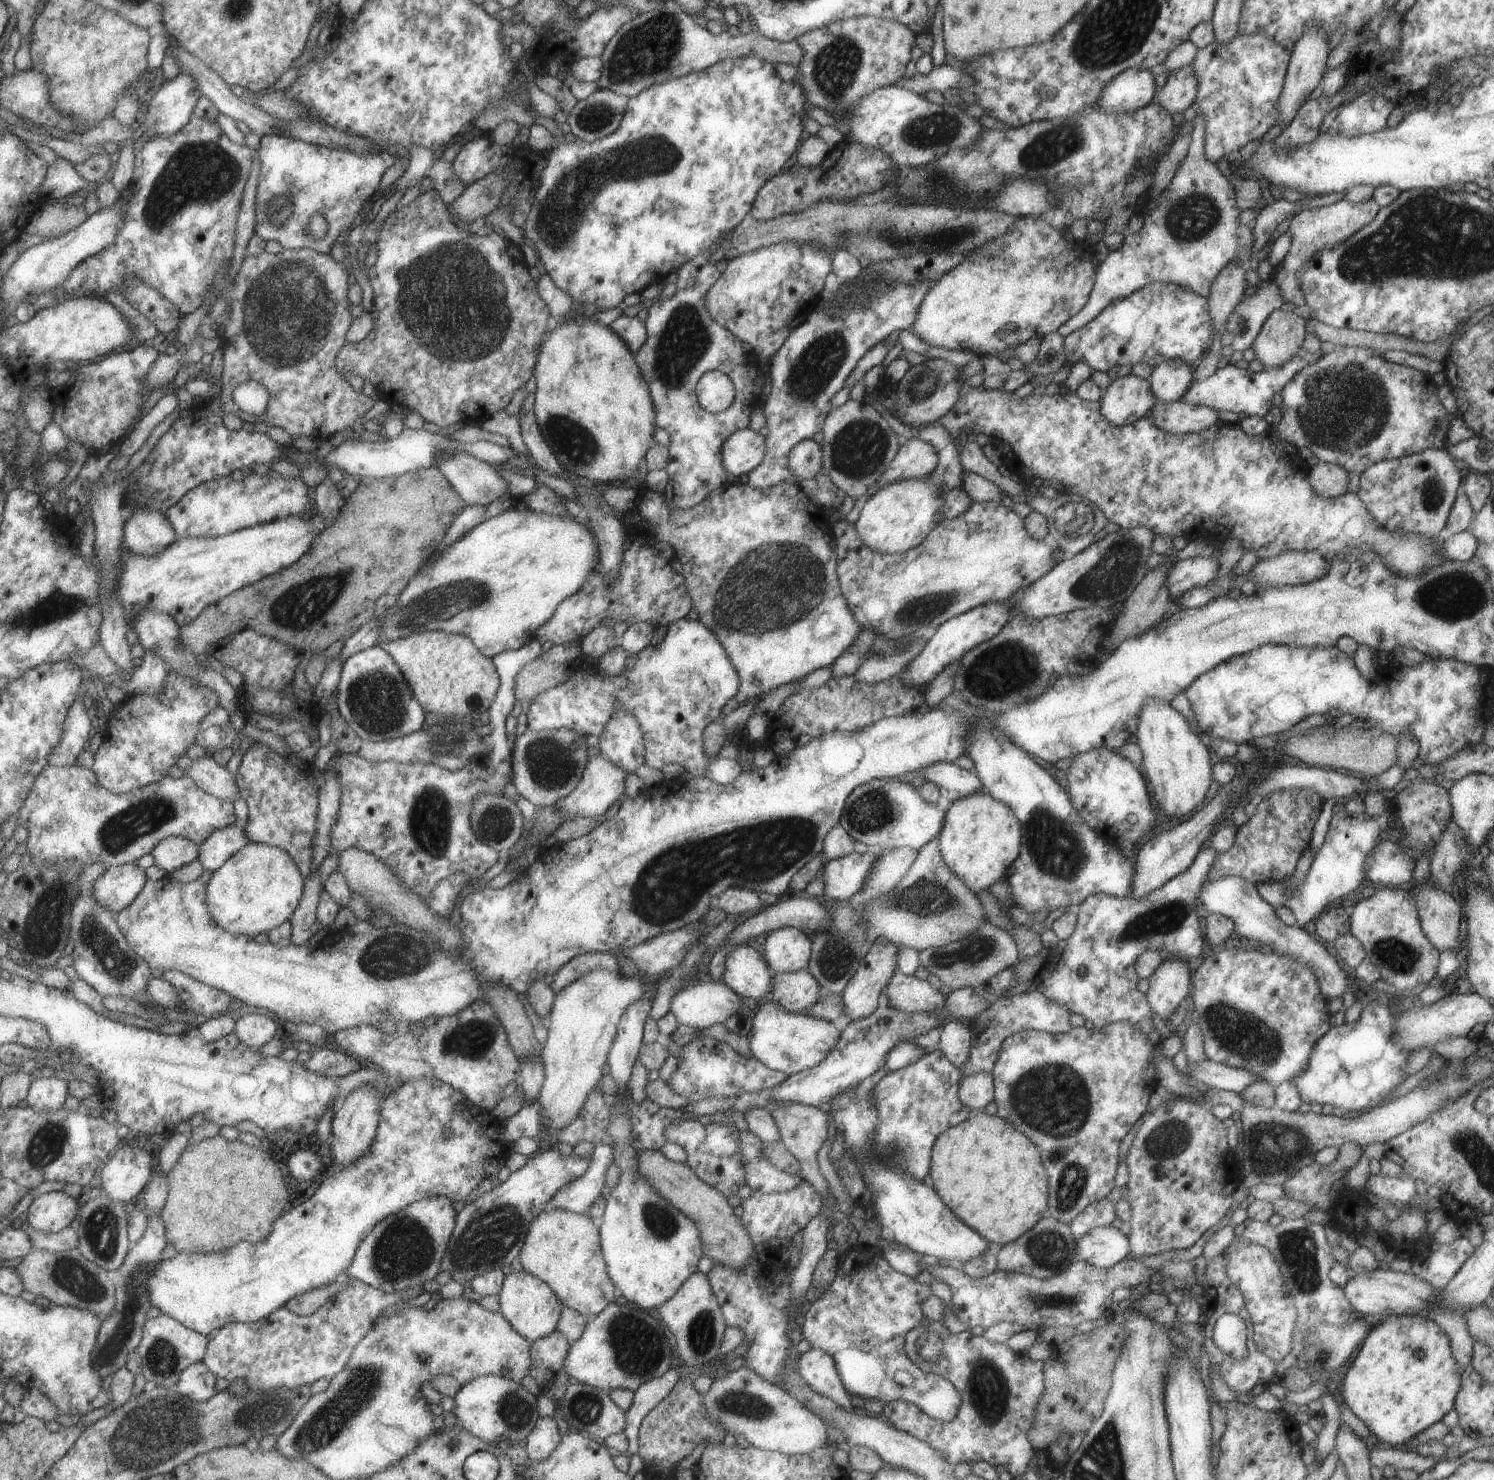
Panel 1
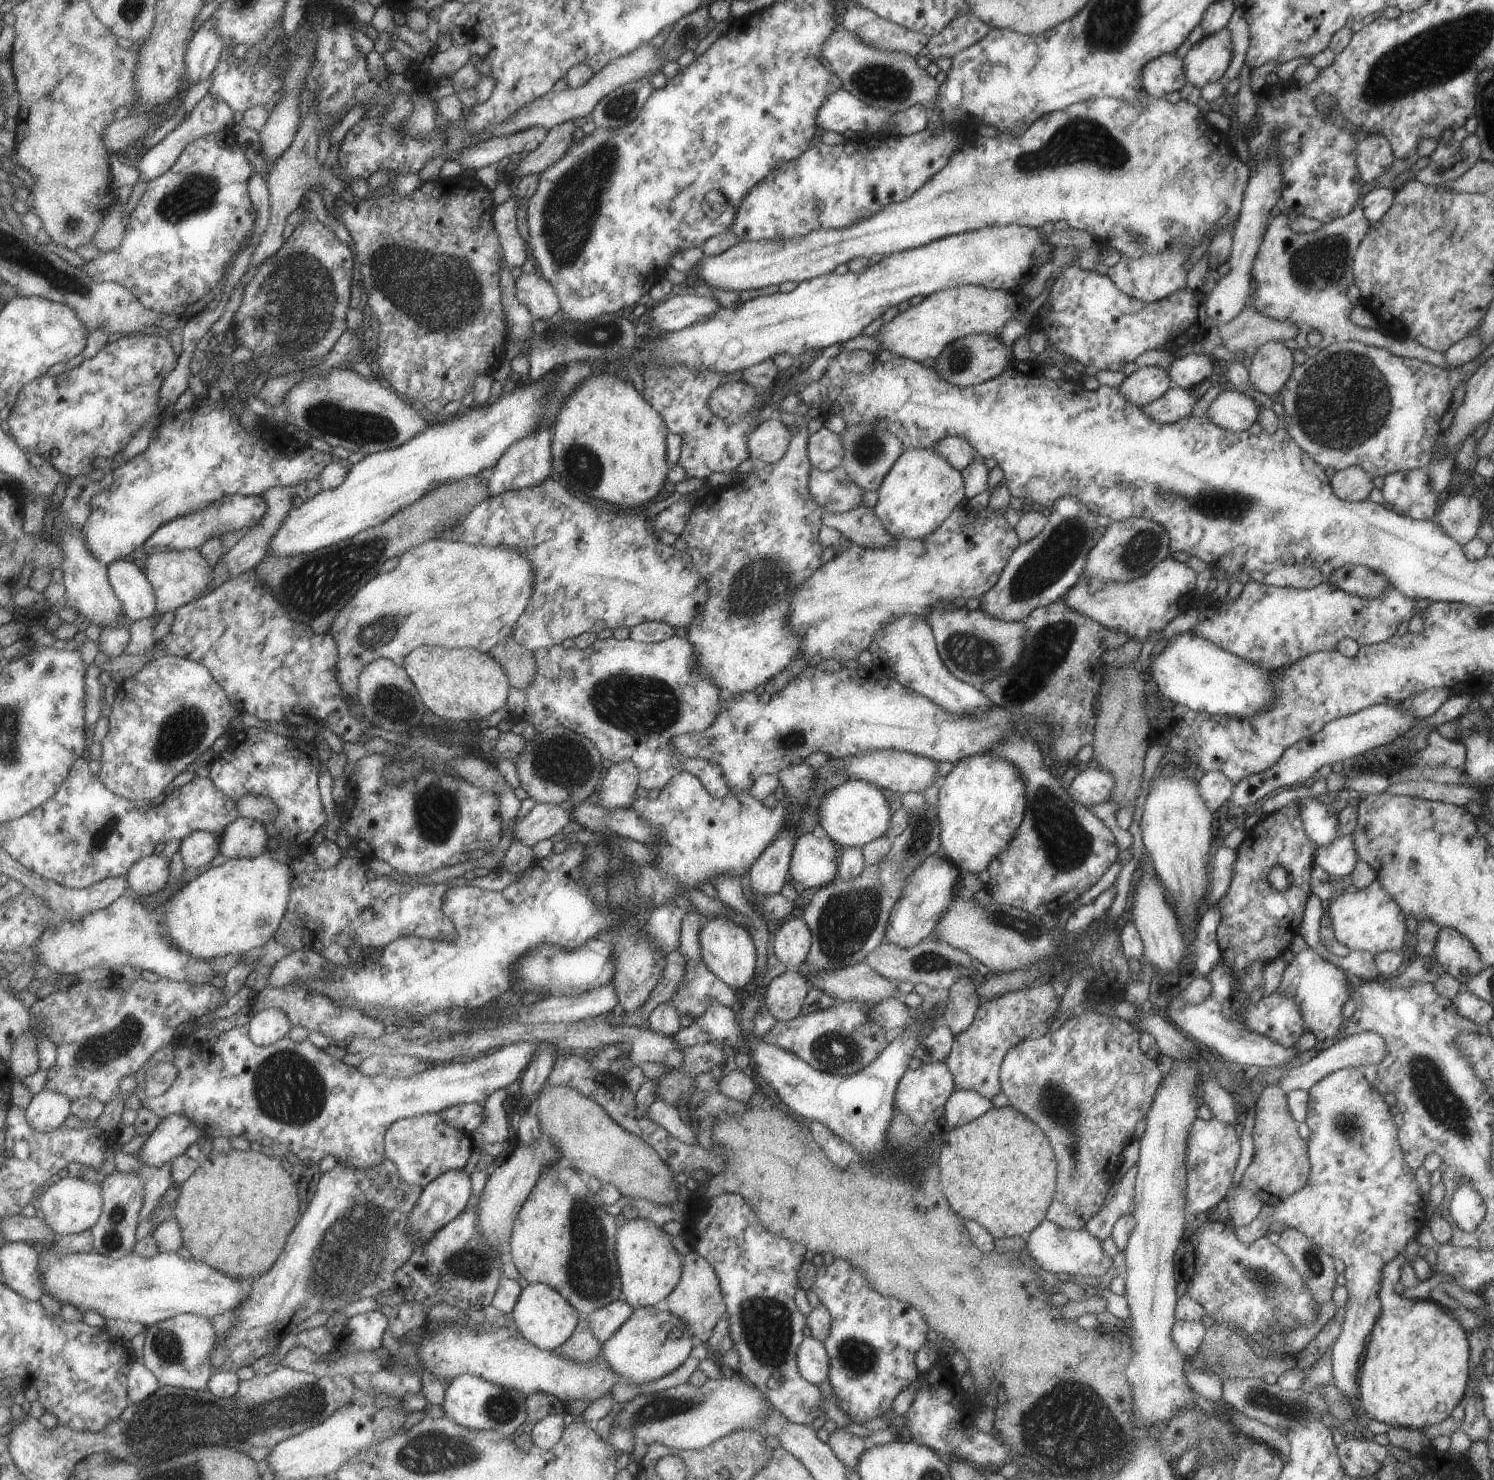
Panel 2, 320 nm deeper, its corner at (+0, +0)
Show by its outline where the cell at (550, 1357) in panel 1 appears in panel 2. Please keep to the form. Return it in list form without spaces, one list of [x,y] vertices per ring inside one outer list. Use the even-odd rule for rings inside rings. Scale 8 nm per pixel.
[[[580,1317],[571,1336],[559,1346],[557,1353],[576,1363],[587,1362],[602,1351],[602,1344],[593,1336],[588,1320]]]

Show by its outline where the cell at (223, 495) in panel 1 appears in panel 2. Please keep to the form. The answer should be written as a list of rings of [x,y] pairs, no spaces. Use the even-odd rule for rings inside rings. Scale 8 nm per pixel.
[[[229,495],[215,504],[209,505],[201,512],[191,513],[186,517],[179,517],[170,523],[159,527],[149,540],[140,548],[142,555],[154,555],[161,551],[200,549],[206,540],[225,532],[239,528],[254,527],[267,514],[268,502],[263,495]]]

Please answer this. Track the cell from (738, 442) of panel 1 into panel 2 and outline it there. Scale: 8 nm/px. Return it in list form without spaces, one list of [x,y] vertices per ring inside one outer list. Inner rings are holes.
[[[771,417],[755,426],[746,445],[753,462],[762,466],[778,461],[785,454],[791,434],[781,420]]]

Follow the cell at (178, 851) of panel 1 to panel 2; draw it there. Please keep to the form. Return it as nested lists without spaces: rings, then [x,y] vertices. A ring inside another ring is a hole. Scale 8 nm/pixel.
[[[197,831],[182,840],[179,851],[183,853],[187,866],[205,866],[219,856],[221,845],[222,838],[214,832]]]

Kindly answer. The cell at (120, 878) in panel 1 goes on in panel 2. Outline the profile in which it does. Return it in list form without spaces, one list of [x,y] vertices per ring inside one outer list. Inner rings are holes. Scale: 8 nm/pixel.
[[[164,855],[142,858],[128,874],[131,893],[148,896],[161,892],[172,880],[171,861]]]

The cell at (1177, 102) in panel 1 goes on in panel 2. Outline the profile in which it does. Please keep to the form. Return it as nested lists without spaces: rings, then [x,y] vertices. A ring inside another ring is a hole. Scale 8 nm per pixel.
[[[1226,27],[1213,34],[1204,34],[1199,42],[1191,45],[1182,58],[1186,81],[1199,88],[1218,81],[1231,62],[1231,49],[1231,36]]]

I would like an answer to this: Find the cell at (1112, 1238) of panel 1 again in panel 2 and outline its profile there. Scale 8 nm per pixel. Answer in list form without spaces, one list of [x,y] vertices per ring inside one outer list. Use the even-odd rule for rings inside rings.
[[[1045,1218],[1037,1225],[1037,1228],[1025,1236],[1025,1242],[1030,1259],[1039,1268],[1053,1274],[1065,1272],[1069,1275],[1099,1276],[1101,1278],[1112,1267],[1111,1258],[1103,1254],[1101,1241],[1091,1236],[1085,1228],[1081,1230],[1064,1229]]]

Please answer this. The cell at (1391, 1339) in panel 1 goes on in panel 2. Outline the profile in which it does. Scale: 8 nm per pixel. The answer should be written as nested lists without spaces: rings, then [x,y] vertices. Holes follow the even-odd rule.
[[[1405,1253],[1396,1256],[1393,1260],[1386,1262],[1381,1269],[1382,1280],[1380,1284],[1379,1292],[1377,1297],[1379,1297],[1380,1304],[1380,1315],[1376,1318],[1375,1324],[1371,1329],[1371,1336],[1369,1336],[1369,1344],[1367,1344],[1367,1350],[1365,1352],[1365,1359],[1363,1364],[1361,1364],[1359,1379],[1358,1379],[1358,1400],[1360,1401],[1360,1406],[1364,1410],[1364,1414],[1371,1420],[1377,1420],[1379,1422],[1384,1422],[1389,1427],[1401,1427],[1401,1428],[1410,1428],[1410,1429],[1419,1429],[1423,1430],[1431,1424],[1441,1422],[1445,1420],[1451,1414],[1451,1410],[1457,1406],[1461,1398],[1463,1398],[1465,1387],[1470,1377],[1469,1367],[1470,1362],[1468,1359],[1469,1354],[1469,1345],[1468,1345],[1468,1336],[1464,1331],[1464,1328],[1460,1326],[1458,1320],[1455,1320],[1455,1317],[1452,1317],[1452,1314],[1445,1307],[1442,1307],[1438,1302],[1430,1299],[1410,1299],[1400,1296],[1394,1292],[1394,1284],[1400,1280],[1401,1265],[1403,1263],[1411,1262],[1411,1258],[1408,1258]]]

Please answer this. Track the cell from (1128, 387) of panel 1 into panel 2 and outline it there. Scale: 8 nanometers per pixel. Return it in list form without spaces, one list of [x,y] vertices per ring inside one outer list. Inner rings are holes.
[[[1149,365],[1126,376],[1117,390],[1127,403],[1141,408],[1158,399],[1170,386],[1173,384],[1168,372],[1159,365]]]

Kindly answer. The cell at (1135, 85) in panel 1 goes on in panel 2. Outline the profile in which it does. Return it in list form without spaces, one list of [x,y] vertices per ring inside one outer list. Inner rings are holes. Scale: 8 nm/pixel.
[[[1174,52],[1146,62],[1139,76],[1143,91],[1153,98],[1161,98],[1174,90],[1181,90],[1186,82],[1182,68],[1182,58]]]

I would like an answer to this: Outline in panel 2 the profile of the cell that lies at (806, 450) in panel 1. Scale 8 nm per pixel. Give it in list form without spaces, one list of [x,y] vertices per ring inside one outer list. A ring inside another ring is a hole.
[[[823,426],[807,437],[806,449],[810,466],[822,471],[839,467],[844,453],[841,437]]]

